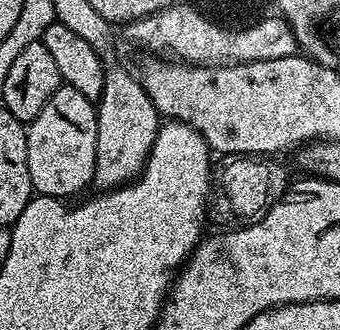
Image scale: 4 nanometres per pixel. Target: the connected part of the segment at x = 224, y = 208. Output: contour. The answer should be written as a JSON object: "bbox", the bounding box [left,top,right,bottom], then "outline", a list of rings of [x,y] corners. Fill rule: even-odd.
{"bbox":[211,154,291,227],"outline":[[[243,154],[233,156],[221,170],[221,175],[216,175],[211,186],[211,214],[225,224],[236,224],[238,227],[253,226],[263,216],[267,216],[270,206],[275,199],[286,197],[291,186],[289,170],[285,166],[273,167],[268,157],[256,154]]]}

